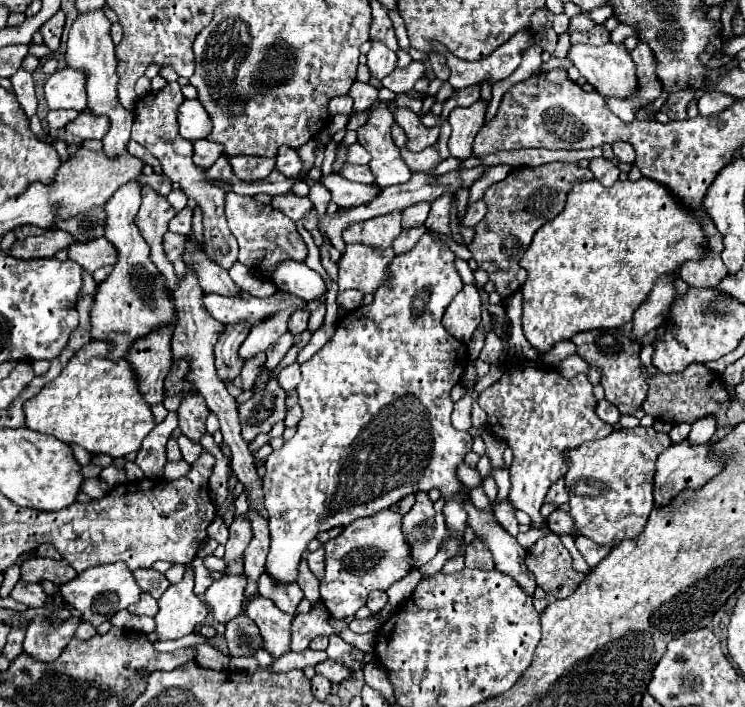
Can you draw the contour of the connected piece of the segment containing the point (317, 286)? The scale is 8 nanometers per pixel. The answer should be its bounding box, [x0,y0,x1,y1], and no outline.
[271,262,325,302]

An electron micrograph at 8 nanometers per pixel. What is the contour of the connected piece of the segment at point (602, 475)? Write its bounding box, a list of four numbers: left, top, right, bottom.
[565,428,671,544]

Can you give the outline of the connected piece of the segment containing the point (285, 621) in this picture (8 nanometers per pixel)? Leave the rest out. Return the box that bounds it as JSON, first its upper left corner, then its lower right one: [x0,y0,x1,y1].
[245,596,291,658]

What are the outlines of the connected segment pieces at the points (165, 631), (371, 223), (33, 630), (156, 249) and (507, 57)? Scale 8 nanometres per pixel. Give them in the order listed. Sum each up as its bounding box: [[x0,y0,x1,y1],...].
[[155,568,209,640],[341,212,401,248],[23,618,79,662],[135,190,177,294],[433,30,533,90]]

